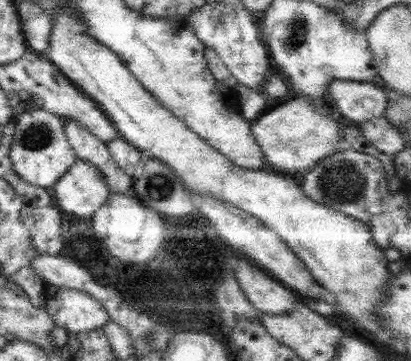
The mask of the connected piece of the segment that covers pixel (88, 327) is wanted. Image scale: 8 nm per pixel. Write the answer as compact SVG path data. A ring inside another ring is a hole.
M67 288L57 289L57 294L47 300L45 309L55 321L55 327L70 334L97 330L111 321L108 312L95 298Z

